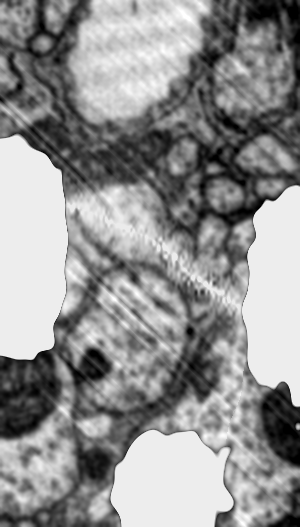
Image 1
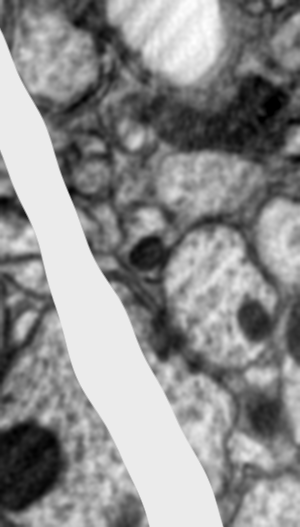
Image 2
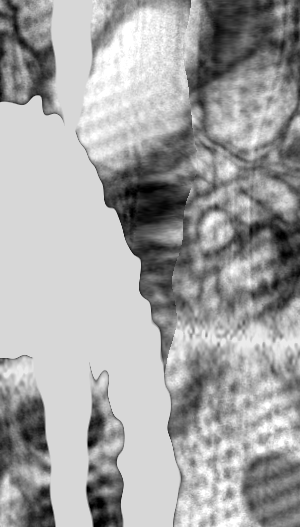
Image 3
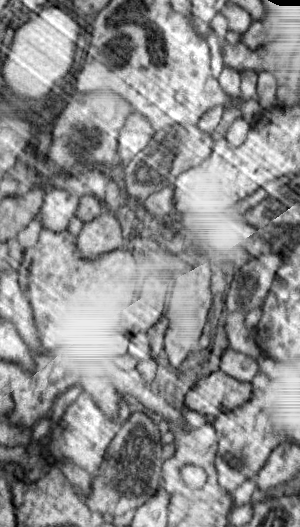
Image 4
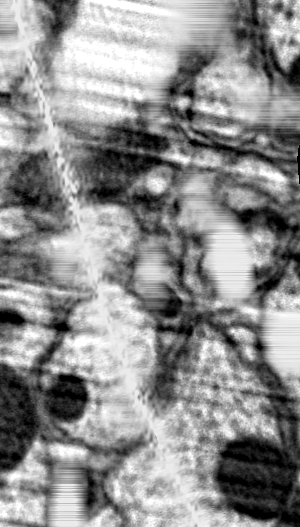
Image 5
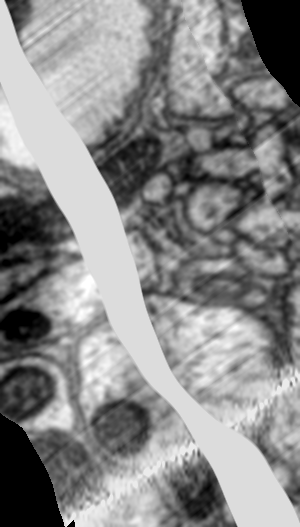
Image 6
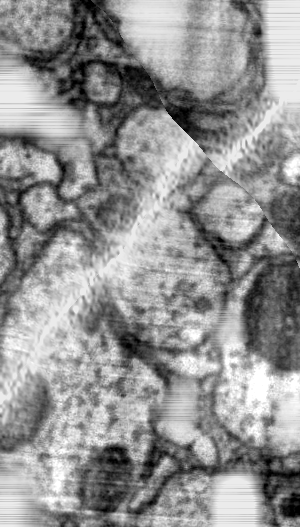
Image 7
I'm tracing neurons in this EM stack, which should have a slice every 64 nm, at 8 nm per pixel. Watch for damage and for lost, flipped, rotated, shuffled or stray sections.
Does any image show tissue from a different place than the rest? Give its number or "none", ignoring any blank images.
4

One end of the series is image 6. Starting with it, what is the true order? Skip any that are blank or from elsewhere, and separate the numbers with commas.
6, 3, 5, 2, 1, 7

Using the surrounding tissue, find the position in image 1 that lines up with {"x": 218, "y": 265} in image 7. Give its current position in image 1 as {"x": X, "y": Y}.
{"x": 75, "y": 327}

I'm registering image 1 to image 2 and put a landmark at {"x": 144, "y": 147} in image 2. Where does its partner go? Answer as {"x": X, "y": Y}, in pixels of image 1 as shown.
{"x": 167, "y": 174}

